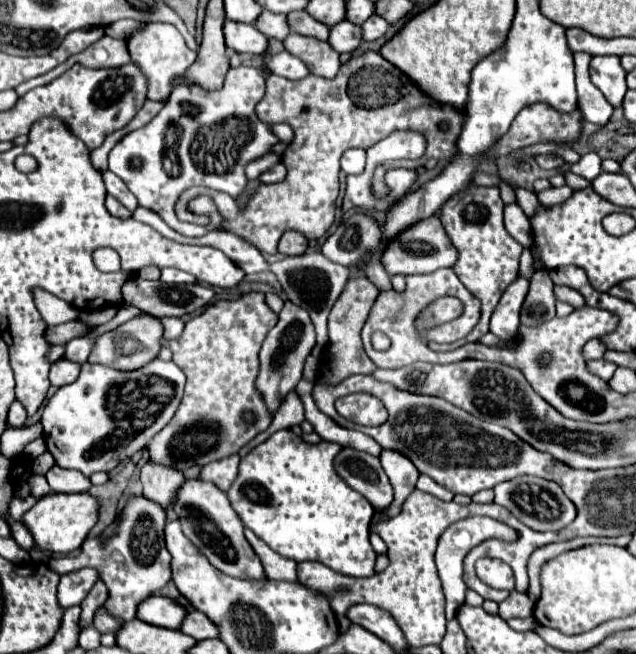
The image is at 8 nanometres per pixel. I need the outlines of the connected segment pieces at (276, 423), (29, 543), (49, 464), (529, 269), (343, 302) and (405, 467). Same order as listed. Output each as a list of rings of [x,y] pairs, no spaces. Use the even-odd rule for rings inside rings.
[[[291,390],[291,392],[289,392],[289,398],[285,398],[285,402],[281,402],[281,410],[277,410],[277,414],[273,416],[271,426],[269,426],[265,432],[257,434],[257,438],[253,438],[249,444],[245,444],[245,446],[239,450],[239,456],[245,456],[245,454],[247,454],[249,450],[253,450],[257,444],[265,442],[273,432],[283,430],[283,428],[291,428],[291,426],[295,426],[295,424],[301,424],[303,420],[305,420],[305,416],[303,416],[301,396],[299,396],[295,390]]]
[[[9,520],[9,524],[11,524],[11,534],[13,534],[13,540],[23,548],[23,550],[31,550],[33,548],[33,536],[29,534],[29,530],[21,524],[21,522],[13,522],[13,520]]]
[[[49,451],[37,457],[32,464],[34,473],[45,475],[55,465],[55,460]]]
[[[523,250],[521,254],[521,266],[519,266],[519,276],[531,280],[531,274],[535,272],[533,268],[533,256],[531,256],[531,250]]]
[[[359,274],[347,282],[345,290],[341,292],[335,306],[331,308],[331,314],[329,314],[329,346],[325,346],[325,352],[333,354],[333,356],[329,360],[321,362],[321,376],[329,384],[341,382],[343,378],[347,378],[351,374],[371,374],[375,370],[375,364],[369,360],[369,356],[363,350],[361,328],[369,316],[369,310],[375,302],[377,294],[379,294],[379,290],[367,278],[363,278]],[[343,358],[345,358],[345,366],[343,366]],[[327,362],[331,362],[331,364],[327,366]]]
[[[383,450],[381,456],[379,456],[381,464],[383,464],[383,470],[385,474],[389,476],[391,480],[391,486],[395,490],[395,500],[393,504],[387,508],[383,513],[383,520],[392,518],[395,514],[399,514],[401,510],[401,502],[415,490],[415,482],[419,478],[419,472],[417,468],[411,464],[409,458],[401,456],[399,452],[395,450]]]

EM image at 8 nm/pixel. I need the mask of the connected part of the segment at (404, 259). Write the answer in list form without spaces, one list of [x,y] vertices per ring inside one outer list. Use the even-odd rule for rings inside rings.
[[[435,216],[415,222],[413,226],[409,226],[409,230],[403,230],[401,234],[397,234],[397,238],[393,238],[393,242],[389,242],[389,246],[385,246],[383,256],[381,256],[381,264],[389,276],[429,274],[433,270],[453,266],[455,260],[457,260],[457,250],[449,242],[449,238],[441,226],[441,220]]]

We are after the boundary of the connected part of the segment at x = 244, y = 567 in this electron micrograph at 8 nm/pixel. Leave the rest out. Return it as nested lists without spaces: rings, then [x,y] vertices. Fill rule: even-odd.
[[[185,478],[171,508],[181,522],[183,534],[205,554],[205,558],[217,570],[235,578],[265,578],[257,554],[243,536],[243,522],[231,508],[225,492],[217,490],[213,482],[201,482],[201,478]]]

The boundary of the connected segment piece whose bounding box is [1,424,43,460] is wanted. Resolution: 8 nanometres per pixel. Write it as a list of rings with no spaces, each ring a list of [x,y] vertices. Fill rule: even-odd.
[[[41,424],[15,428],[15,430],[5,430],[3,436],[1,436],[1,454],[11,458],[11,460],[17,460],[17,458],[21,458],[25,442],[31,442],[39,436],[43,436],[43,426]]]

